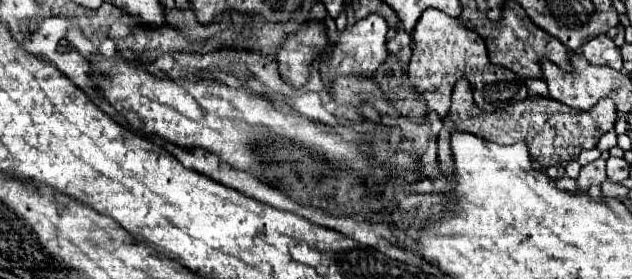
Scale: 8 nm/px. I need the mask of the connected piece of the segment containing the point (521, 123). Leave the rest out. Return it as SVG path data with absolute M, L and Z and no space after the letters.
M460 78L452 92L452 106L448 110L448 116L444 118L444 128L438 134L438 162L442 164L442 172L452 172L452 154L450 154L450 130L466 130L480 138L486 138L496 144L514 144L518 140L526 140L528 152L534 160L542 164L542 168L548 168L556 162L566 164L574 160L580 150L594 148L604 132L610 132L616 122L616 104L610 102L610 98L600 98L598 104L590 110L578 110L570 108L562 102L556 102L552 98L544 98L538 94L530 94L526 100L514 102L508 110L498 112L484 112L476 106L472 98L472 88L466 78Z

